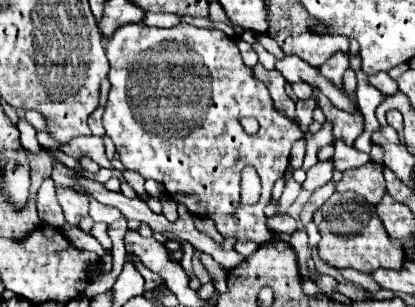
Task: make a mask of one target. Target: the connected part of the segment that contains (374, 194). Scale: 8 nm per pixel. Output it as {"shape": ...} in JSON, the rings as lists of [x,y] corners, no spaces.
{"shape":[[[364,164],[360,168],[346,170],[342,174],[342,180],[336,184],[336,192],[352,190],[364,196],[370,204],[376,204],[380,202],[380,196],[386,194],[386,182],[382,170],[384,166],[374,166],[374,164]]]}

